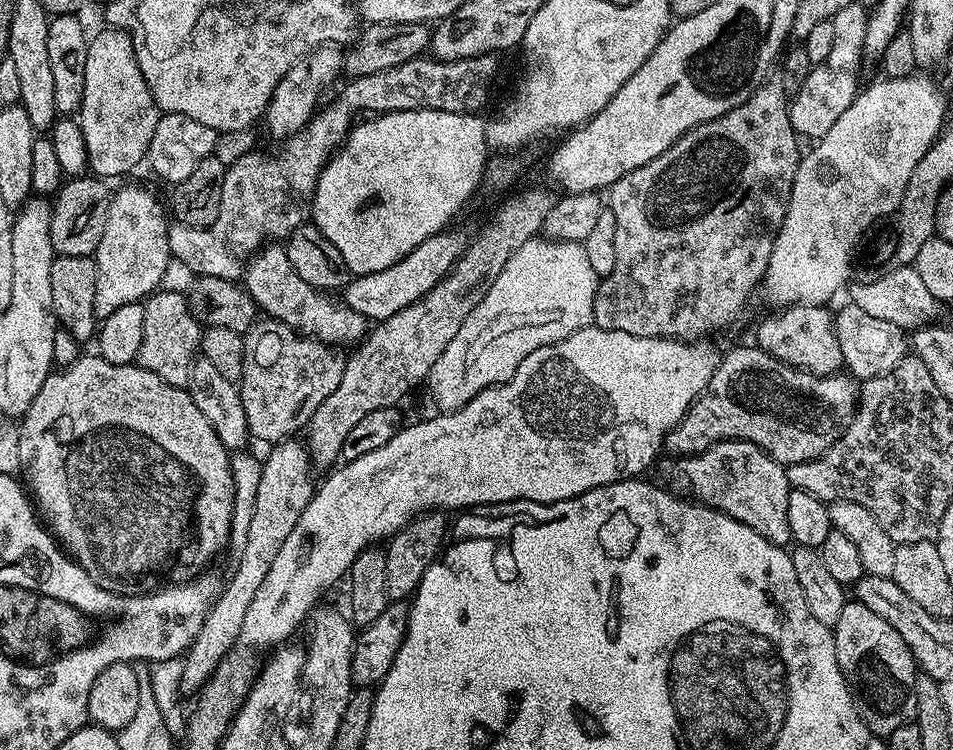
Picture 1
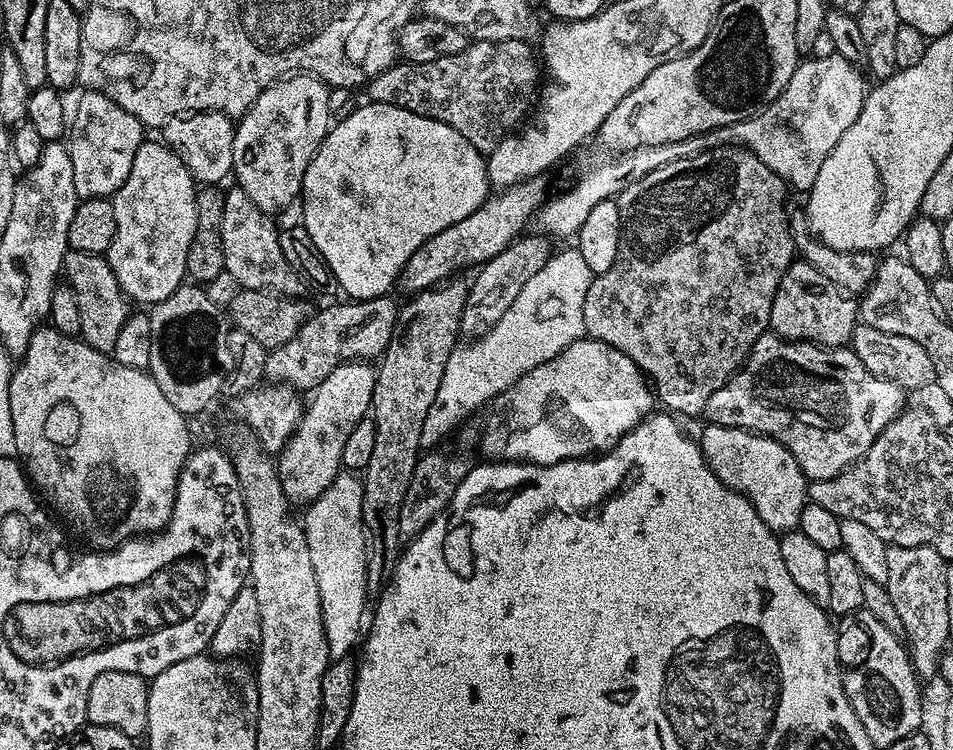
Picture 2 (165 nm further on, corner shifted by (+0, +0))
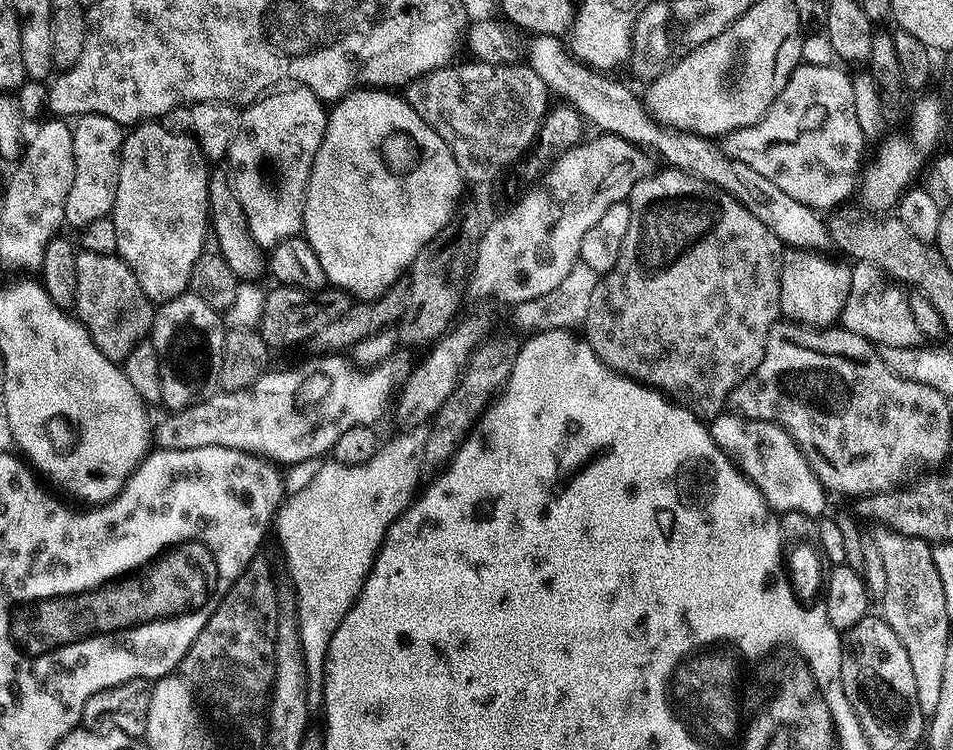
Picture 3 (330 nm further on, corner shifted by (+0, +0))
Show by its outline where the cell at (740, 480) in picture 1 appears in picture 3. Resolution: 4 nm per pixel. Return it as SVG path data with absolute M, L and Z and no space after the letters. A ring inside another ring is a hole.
M725 410L710 420L710 431L717 446L728 455L744 477L766 498L777 514L805 512L808 516L823 517L828 508L829 493L817 478L804 451L782 426L765 420L751 420Z

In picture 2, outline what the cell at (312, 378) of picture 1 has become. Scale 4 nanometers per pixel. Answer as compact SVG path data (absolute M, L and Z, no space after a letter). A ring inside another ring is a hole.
M391 295L370 298L369 300L354 300L344 304L332 304L329 308L317 311L300 327L298 334L290 338L282 346L271 349L266 358L265 377L273 384L288 384L297 390L314 390L323 382L332 370L352 361L371 361L384 355L386 346L392 337L392 328L396 324L398 304L392 301Z

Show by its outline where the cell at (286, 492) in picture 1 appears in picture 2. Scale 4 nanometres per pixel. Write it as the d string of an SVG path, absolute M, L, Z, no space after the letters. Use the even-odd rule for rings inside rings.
M352 361L350 363L344 363L342 366L338 366L337 369L332 370L330 374L328 374L326 378L323 379L323 382L314 389L313 394L311 395L313 398L310 402L309 408L307 405L307 408L303 411L303 414L300 417L299 423L292 431L291 438L288 439L288 442L285 444L283 450L277 455L276 458L277 472L279 474L280 482L283 486L283 492L291 503L296 504L296 502L298 502L300 503L300 506L312 503L313 500L316 500L318 497L320 497L321 494L332 485L333 481L336 480L336 477L338 477L341 468L343 467L341 462L343 447L346 446L346 441L348 438L350 438L350 433L352 430L354 430L354 426L356 426L362 419L365 419L365 416L371 409L375 381L376 371L375 367L371 363L365 361Z

